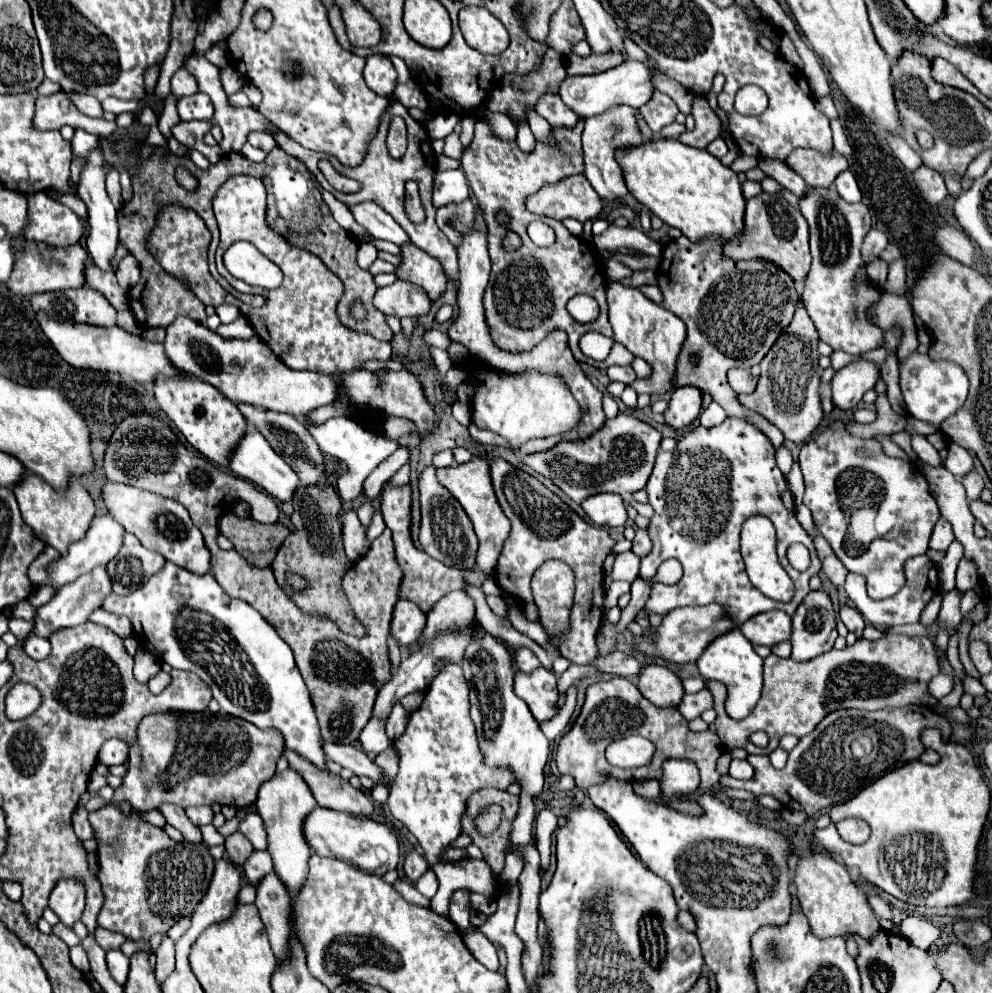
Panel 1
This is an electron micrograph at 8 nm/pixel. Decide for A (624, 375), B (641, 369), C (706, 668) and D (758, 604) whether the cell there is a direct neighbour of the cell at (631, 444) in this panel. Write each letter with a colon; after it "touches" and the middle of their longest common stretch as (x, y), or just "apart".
A: apart
B: apart
C: apart
D: touches (652, 468)

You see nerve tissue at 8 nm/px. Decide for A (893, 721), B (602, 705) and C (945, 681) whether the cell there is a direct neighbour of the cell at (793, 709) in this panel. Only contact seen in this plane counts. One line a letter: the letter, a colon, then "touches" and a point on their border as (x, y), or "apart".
A: touches (881, 709)
B: touches (720, 740)
C: touches (929, 687)

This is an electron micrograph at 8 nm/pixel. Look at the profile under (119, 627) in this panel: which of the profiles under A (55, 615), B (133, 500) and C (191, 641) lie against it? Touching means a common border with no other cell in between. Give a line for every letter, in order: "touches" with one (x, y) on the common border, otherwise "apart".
A: touches (93, 612)
B: apart
C: touches (120, 616)

